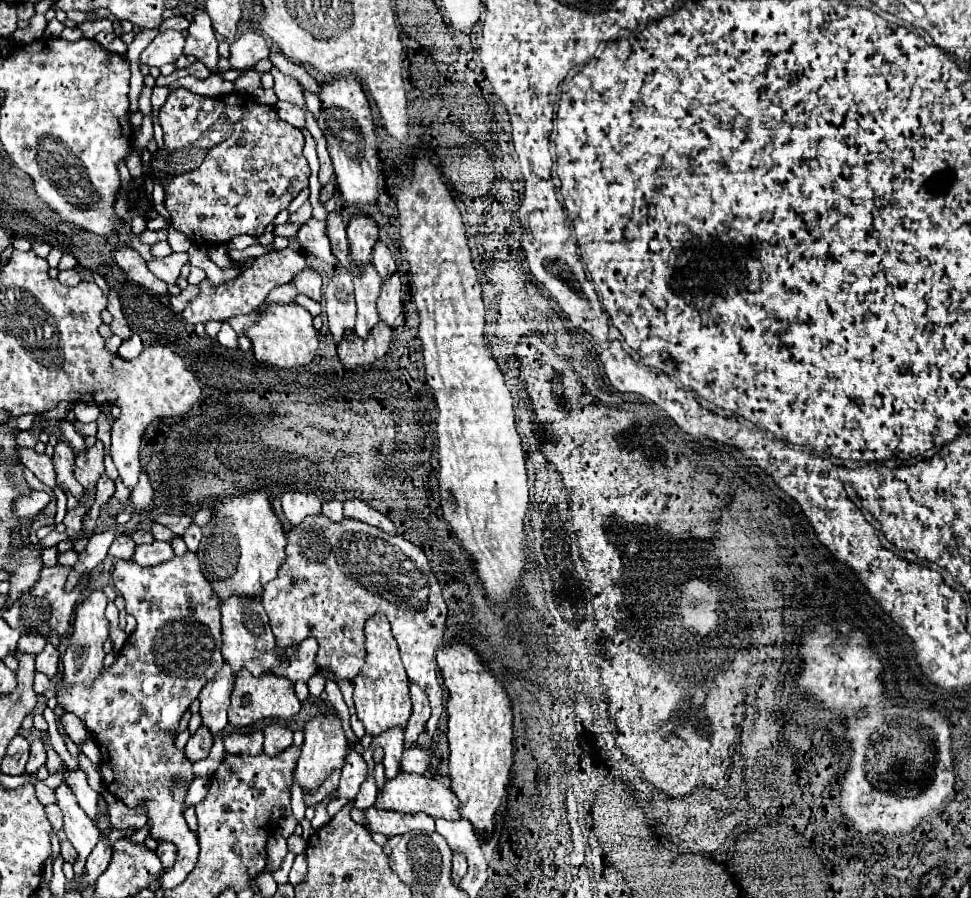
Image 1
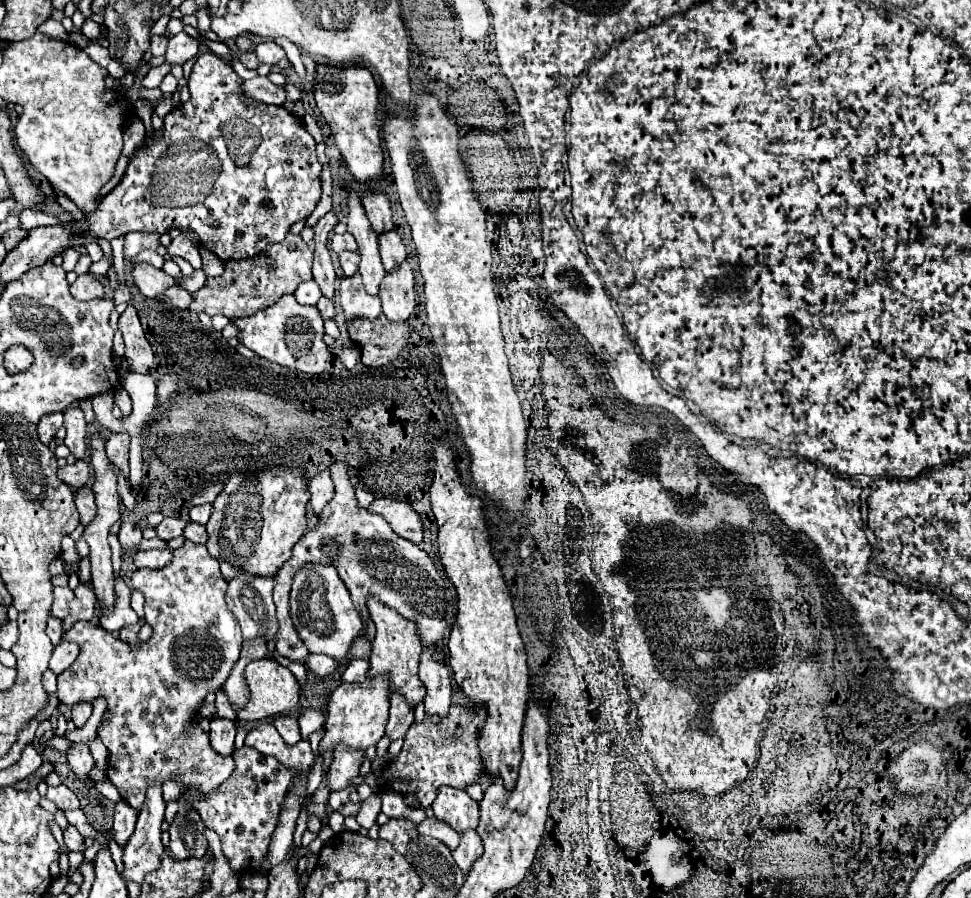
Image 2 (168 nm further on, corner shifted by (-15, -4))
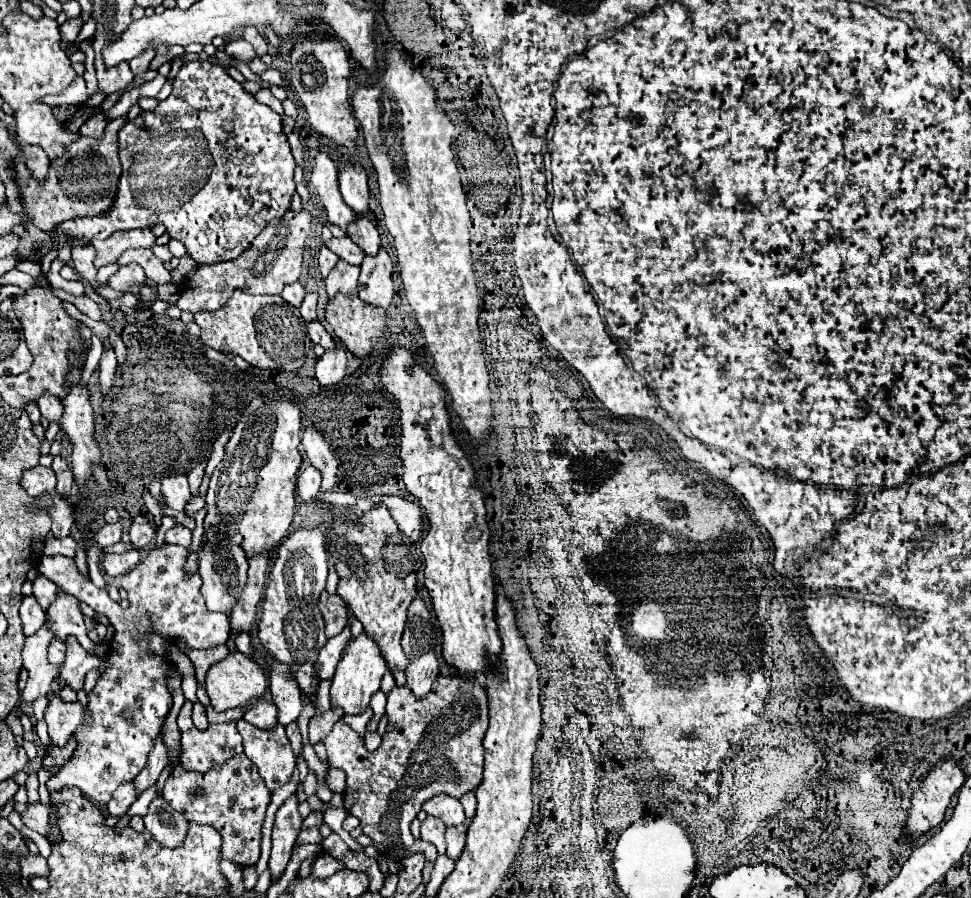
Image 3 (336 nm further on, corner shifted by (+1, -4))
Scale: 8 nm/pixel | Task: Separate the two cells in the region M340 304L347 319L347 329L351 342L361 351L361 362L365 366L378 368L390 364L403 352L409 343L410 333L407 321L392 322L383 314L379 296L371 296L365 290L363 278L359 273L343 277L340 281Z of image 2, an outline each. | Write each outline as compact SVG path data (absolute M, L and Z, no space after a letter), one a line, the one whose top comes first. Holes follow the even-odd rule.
M359 273L343 277L339 285L339 300L347 321L352 321L354 318L374 320L383 313L379 296L367 293Z
M383 313L374 320L354 318L346 324L351 342L361 351L361 362L373 368L394 361L411 336L407 321L388 321Z

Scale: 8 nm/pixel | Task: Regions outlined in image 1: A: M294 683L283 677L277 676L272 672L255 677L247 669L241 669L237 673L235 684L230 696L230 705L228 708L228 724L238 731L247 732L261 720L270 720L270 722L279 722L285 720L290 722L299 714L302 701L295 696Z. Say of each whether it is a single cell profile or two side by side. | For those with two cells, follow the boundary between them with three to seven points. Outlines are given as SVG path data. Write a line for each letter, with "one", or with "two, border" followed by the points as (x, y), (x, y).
A: one

